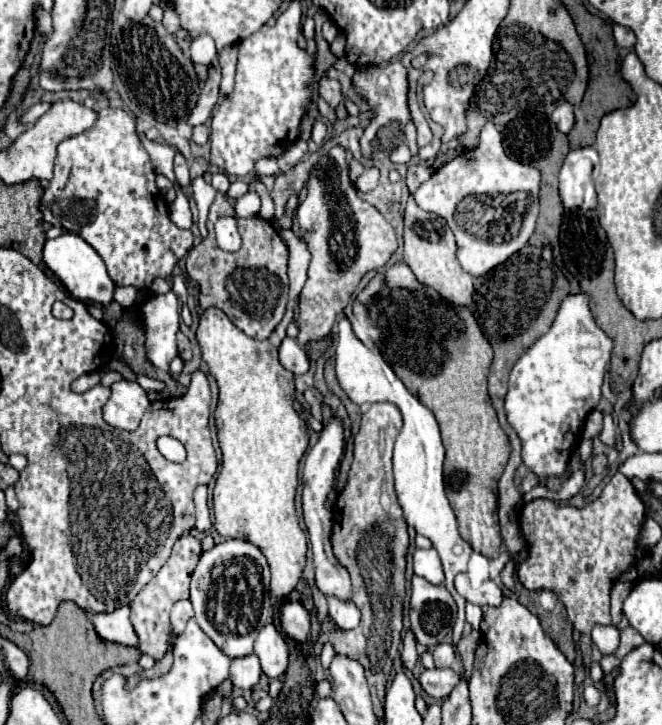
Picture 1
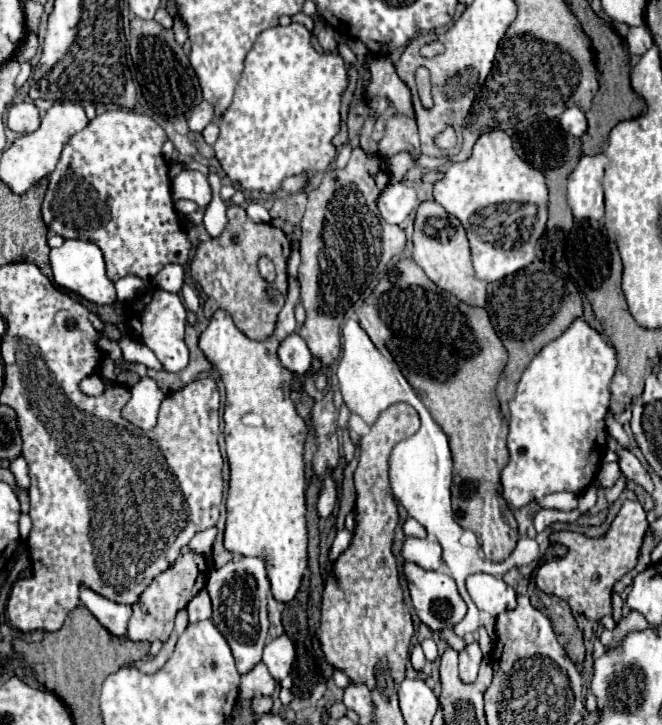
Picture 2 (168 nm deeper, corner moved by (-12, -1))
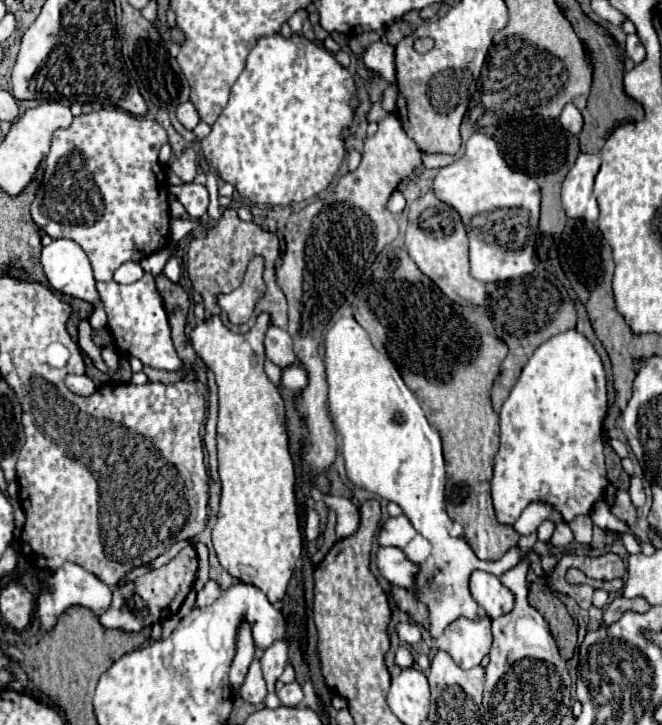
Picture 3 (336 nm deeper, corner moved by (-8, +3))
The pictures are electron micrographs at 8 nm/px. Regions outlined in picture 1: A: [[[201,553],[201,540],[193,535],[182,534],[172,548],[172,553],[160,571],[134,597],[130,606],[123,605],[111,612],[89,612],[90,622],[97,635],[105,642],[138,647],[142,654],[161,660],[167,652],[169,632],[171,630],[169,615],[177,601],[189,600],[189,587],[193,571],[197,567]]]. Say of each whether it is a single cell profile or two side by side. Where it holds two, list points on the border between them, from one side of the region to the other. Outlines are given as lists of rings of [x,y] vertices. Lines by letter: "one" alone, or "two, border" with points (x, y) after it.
A: two, border (129, 606), (129, 618), (136, 635), (137, 646)

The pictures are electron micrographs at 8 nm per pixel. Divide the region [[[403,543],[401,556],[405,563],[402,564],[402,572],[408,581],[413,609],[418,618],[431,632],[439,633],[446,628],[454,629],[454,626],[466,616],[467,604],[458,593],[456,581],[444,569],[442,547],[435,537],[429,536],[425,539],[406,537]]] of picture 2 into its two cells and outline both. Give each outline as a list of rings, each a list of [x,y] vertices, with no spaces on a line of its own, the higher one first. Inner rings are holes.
[[[428,536],[425,539],[406,537],[403,543],[401,556],[405,561],[432,571],[444,568],[442,547],[435,537]]]
[[[405,561],[402,564],[402,572],[408,581],[407,585],[409,594],[412,597],[413,609],[422,623],[430,628],[431,632],[439,633],[446,628],[454,629],[454,626],[464,619],[467,604],[458,593],[456,581],[444,568],[432,571]]]

